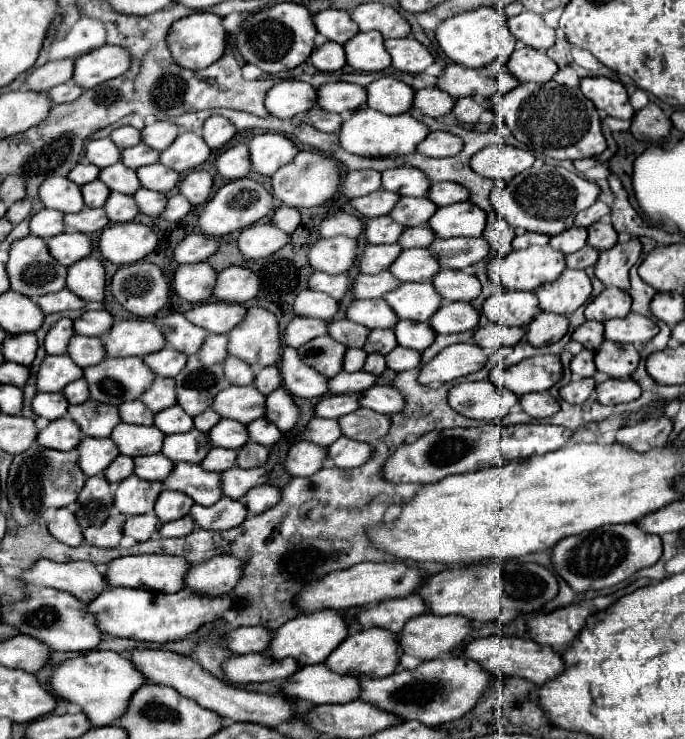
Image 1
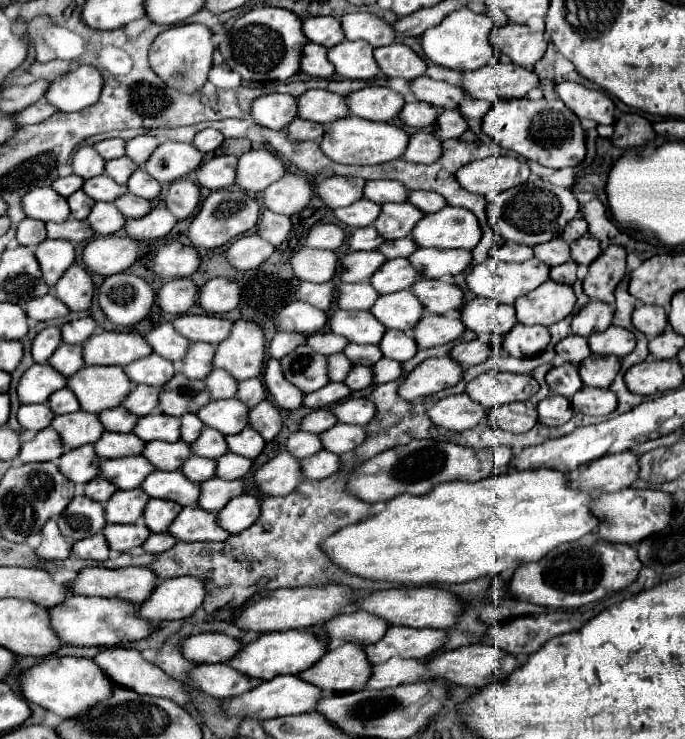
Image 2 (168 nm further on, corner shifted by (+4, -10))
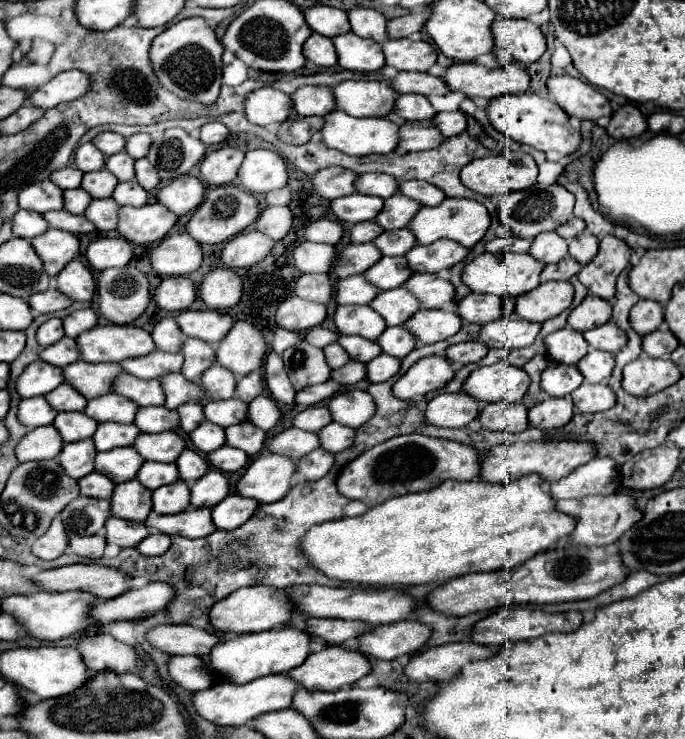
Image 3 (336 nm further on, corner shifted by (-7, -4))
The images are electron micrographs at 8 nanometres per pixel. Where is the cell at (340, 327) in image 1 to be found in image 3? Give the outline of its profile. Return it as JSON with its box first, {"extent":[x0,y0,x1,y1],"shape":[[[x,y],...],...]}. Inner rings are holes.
{"extent":[304,327,340,349],"shape":[[[316,327],[316,329],[310,329],[310,331],[306,333],[304,341],[308,341],[310,345],[316,345],[316,347],[320,347],[320,349],[324,349],[326,345],[336,343],[338,337],[340,337],[340,333],[336,333],[336,331],[328,331],[328,329]]]}

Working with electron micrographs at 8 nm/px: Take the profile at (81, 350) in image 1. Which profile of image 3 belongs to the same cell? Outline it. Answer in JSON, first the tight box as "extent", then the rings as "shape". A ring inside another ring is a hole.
{"extent":[40,337,80,367],"shape":[[[64,337],[56,345],[50,345],[48,349],[42,349],[40,359],[50,363],[50,365],[56,365],[56,367],[66,367],[66,365],[70,365],[70,363],[80,359],[78,343],[76,343],[76,339]]]}

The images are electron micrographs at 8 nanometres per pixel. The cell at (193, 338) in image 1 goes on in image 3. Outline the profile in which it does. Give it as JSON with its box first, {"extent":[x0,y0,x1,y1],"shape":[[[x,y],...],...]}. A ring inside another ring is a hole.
{"extent":[152,317,184,353],"shape":[[[166,317],[166,319],[160,319],[160,321],[154,325],[152,339],[154,339],[154,343],[156,343],[156,349],[168,351],[168,353],[178,353],[180,347],[182,347],[182,343],[184,343],[184,333],[182,333],[182,329],[178,327],[176,319]]]}

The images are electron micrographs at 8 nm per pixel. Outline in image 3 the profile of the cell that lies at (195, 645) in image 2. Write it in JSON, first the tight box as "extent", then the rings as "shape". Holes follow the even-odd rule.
{"extent":[148,625,222,657],"shape":[[[160,625],[148,633],[148,641],[168,655],[208,657],[214,645],[222,641],[222,637],[192,625]]]}

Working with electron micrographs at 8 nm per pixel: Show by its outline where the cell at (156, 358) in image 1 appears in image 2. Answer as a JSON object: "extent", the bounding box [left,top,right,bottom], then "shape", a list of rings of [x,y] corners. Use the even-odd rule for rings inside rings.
{"extent":[123,353,175,385],"shape":[[[151,353],[149,357],[137,359],[129,365],[123,367],[125,375],[129,375],[129,379],[133,381],[133,385],[149,385],[149,383],[167,383],[173,375],[175,375],[175,367],[171,361],[165,361],[163,357]]]}

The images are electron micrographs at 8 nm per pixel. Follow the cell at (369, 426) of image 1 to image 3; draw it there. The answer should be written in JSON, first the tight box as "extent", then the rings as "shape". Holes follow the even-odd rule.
{"extent":[318,423,356,453],"shape":[[[330,423],[318,431],[318,437],[320,437],[322,449],[326,449],[330,453],[340,453],[354,443],[356,429],[350,429],[340,423]]]}

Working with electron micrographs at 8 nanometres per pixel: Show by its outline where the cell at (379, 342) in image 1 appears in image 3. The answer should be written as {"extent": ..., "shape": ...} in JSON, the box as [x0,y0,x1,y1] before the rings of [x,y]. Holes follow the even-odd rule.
{"extent":[338,335,382,361],"shape":[[[342,335],[340,341],[338,341],[346,351],[348,355],[354,359],[354,361],[372,361],[374,357],[378,357],[382,353],[380,345],[376,341],[368,341],[364,337],[348,337],[348,335]]]}

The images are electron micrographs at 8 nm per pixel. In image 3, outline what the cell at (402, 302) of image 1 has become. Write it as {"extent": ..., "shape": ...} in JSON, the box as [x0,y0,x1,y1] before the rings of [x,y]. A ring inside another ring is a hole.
{"extent":[370,287,422,325],"shape":[[[398,287],[398,289],[382,291],[370,303],[370,307],[384,317],[386,325],[404,325],[408,317],[412,317],[412,313],[416,313],[422,305],[418,297],[408,293],[406,287]]]}

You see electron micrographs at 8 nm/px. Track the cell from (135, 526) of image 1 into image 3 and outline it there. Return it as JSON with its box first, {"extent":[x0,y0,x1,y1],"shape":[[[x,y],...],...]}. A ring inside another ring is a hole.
{"extent":[106,517,148,547],"shape":[[[110,517],[106,521],[106,541],[118,547],[136,547],[148,537],[148,527],[136,521],[124,521],[120,517]]]}

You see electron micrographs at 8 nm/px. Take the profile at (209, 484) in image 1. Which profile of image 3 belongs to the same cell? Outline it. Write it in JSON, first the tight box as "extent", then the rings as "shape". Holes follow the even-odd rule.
{"extent":[138,461,180,491],"shape":[[[146,461],[138,473],[138,481],[154,491],[162,485],[170,485],[180,481],[180,473],[176,469],[176,463],[154,463],[154,461]]]}

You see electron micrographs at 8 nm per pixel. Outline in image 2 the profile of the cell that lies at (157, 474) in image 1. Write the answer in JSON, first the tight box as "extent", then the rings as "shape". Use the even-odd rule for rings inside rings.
{"extent":[101,457,153,489],"shape":[[[121,457],[121,459],[101,459],[101,477],[109,479],[119,489],[135,489],[153,471],[153,465],[141,457]]]}

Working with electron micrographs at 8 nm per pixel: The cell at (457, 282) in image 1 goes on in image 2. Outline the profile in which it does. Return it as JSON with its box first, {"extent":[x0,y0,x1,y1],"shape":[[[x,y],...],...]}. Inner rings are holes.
{"extent":[411,279,463,315],"shape":[[[419,279],[413,283],[411,291],[421,301],[427,313],[445,315],[461,309],[463,305],[463,293],[457,285],[441,283],[435,279]]]}

